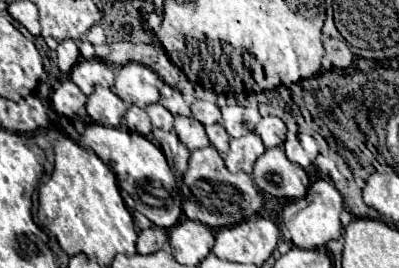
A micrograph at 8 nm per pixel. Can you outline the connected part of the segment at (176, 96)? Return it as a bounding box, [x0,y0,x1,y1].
[158,81,192,117]

